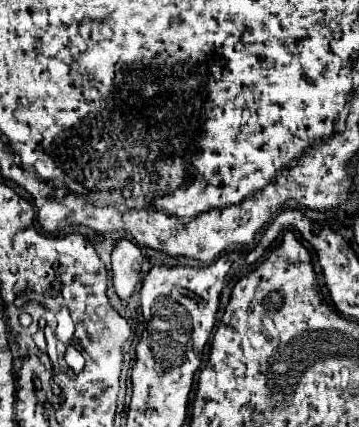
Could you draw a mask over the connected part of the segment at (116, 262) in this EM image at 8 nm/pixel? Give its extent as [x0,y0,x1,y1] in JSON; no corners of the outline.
[112,239,142,303]

